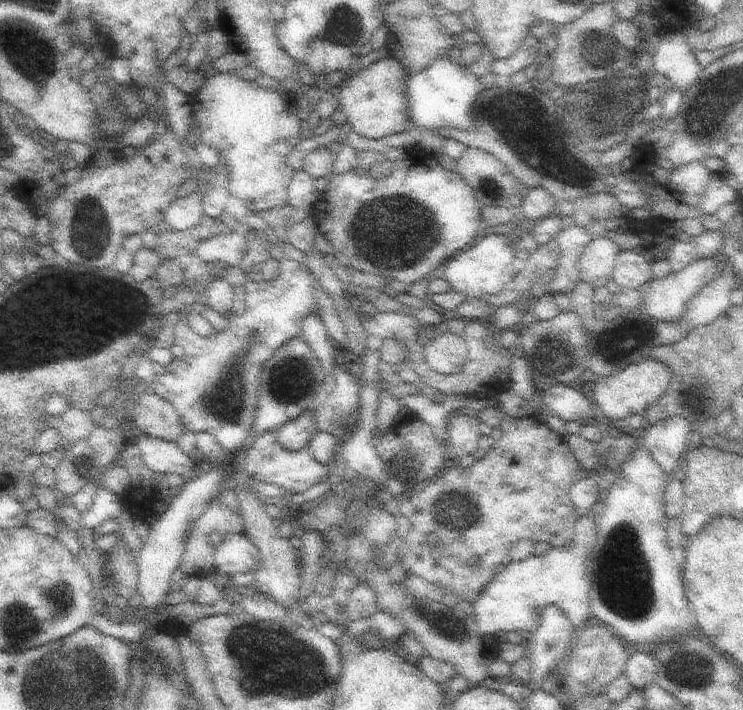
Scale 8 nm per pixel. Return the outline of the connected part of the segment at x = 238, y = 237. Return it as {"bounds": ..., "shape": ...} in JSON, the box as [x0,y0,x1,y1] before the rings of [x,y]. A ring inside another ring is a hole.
{"bounds":[193,230,247,268],"shape":[[[243,230],[203,240],[193,252],[193,256],[205,264],[225,262],[229,268],[233,266],[239,268],[243,264],[245,254],[247,254],[247,240],[243,236]]]}

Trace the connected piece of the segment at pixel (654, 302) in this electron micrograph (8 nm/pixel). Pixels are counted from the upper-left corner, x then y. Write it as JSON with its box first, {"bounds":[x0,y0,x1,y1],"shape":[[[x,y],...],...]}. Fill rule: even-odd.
{"bounds":[643,258,721,322],"shape":[[[701,258],[691,262],[687,268],[681,272],[671,272],[663,280],[655,280],[647,286],[643,292],[643,304],[645,304],[645,314],[649,314],[651,320],[659,322],[679,322],[687,310],[687,304],[691,298],[695,298],[711,280],[715,280],[721,274],[721,264],[715,258]]]}

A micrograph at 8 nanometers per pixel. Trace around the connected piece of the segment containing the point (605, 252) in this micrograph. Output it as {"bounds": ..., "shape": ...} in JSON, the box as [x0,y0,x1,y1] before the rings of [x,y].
{"bounds":[579,236,621,290],"shape":[[[595,236],[579,256],[579,280],[587,282],[595,290],[601,286],[611,286],[613,282],[613,270],[617,264],[617,256],[621,254],[619,246],[613,244],[613,240]]]}

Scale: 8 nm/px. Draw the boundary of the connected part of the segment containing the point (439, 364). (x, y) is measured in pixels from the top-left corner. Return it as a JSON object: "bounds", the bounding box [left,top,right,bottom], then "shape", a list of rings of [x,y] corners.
{"bounds":[423,334,469,376],"shape":[[[441,334],[435,340],[425,342],[423,354],[427,364],[433,368],[433,372],[439,372],[443,376],[457,374],[463,364],[467,362],[469,348],[457,334]]]}

